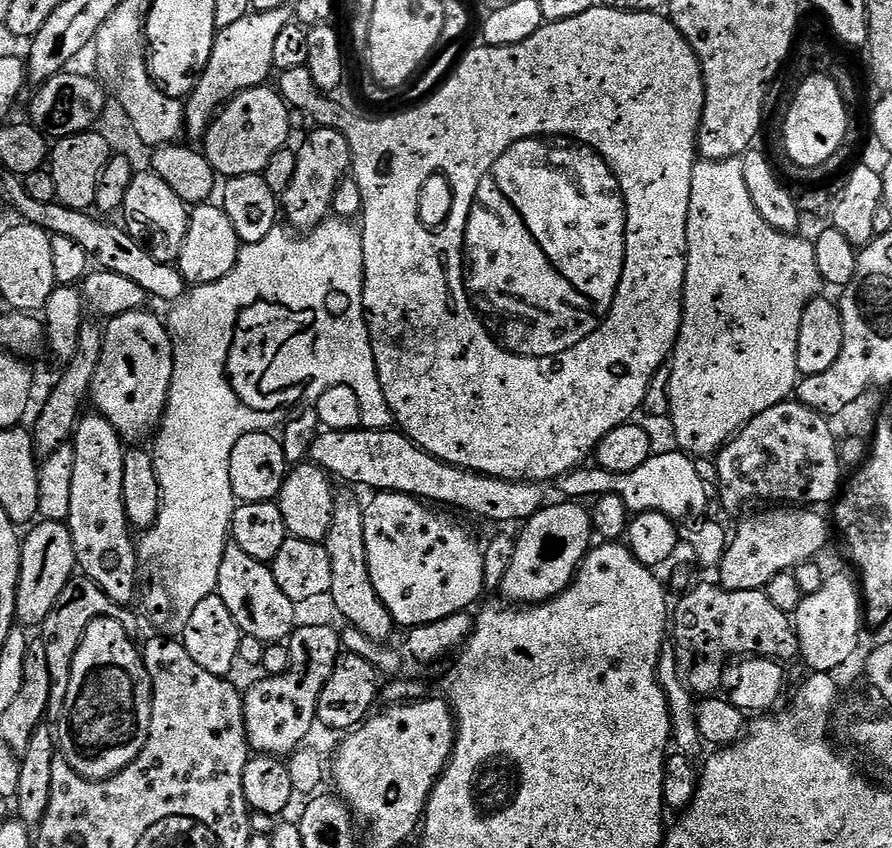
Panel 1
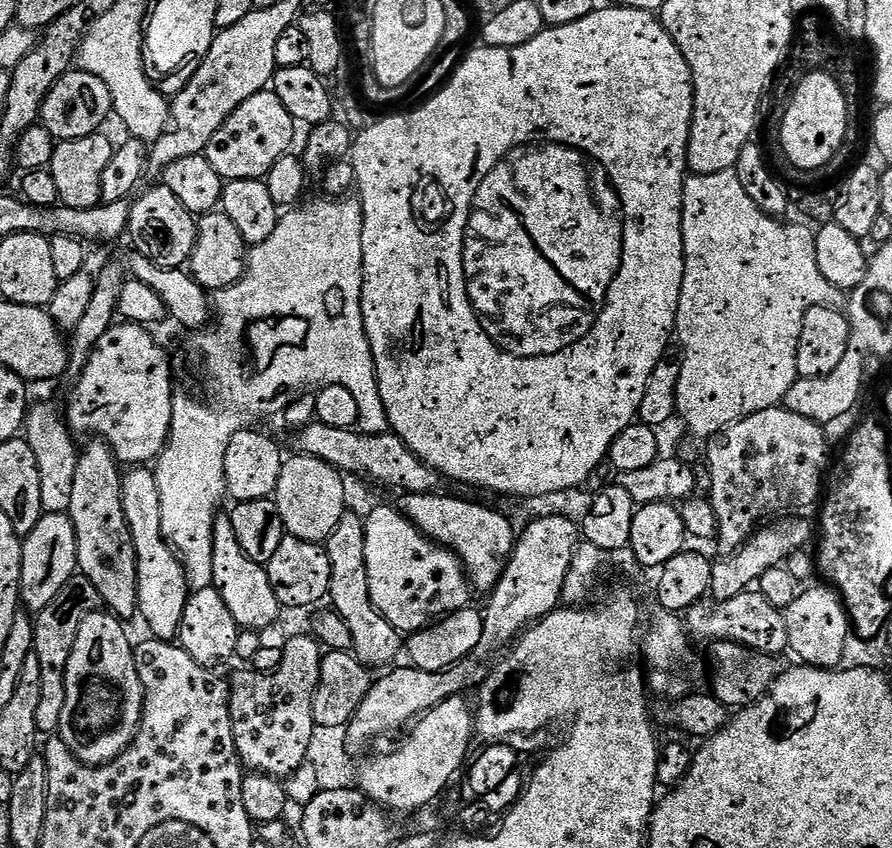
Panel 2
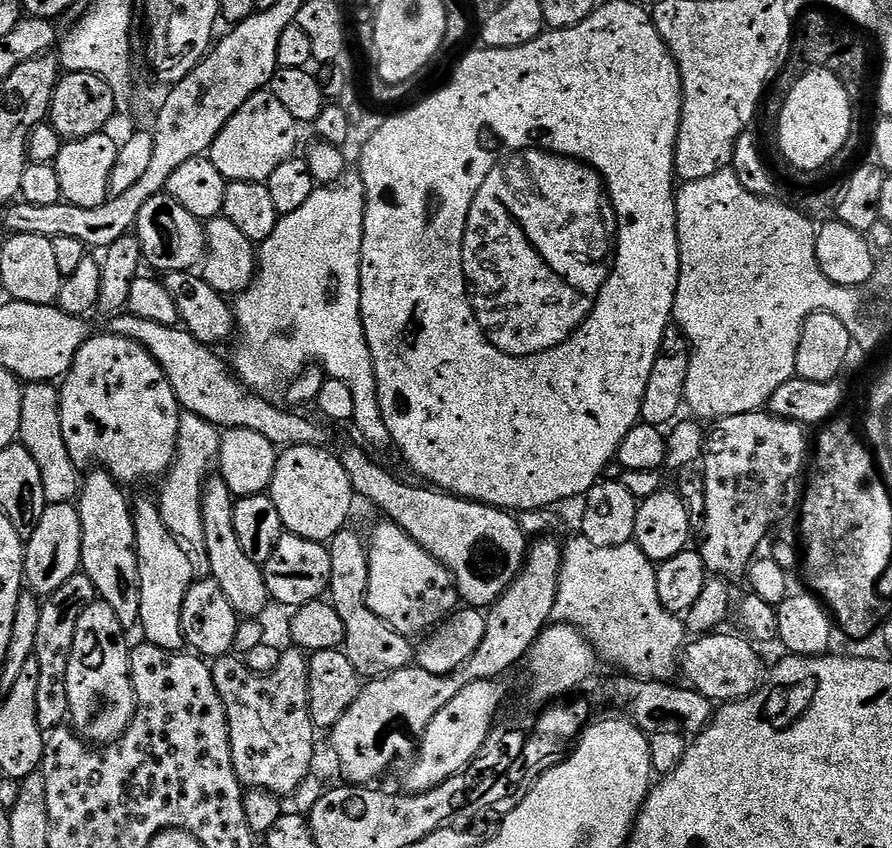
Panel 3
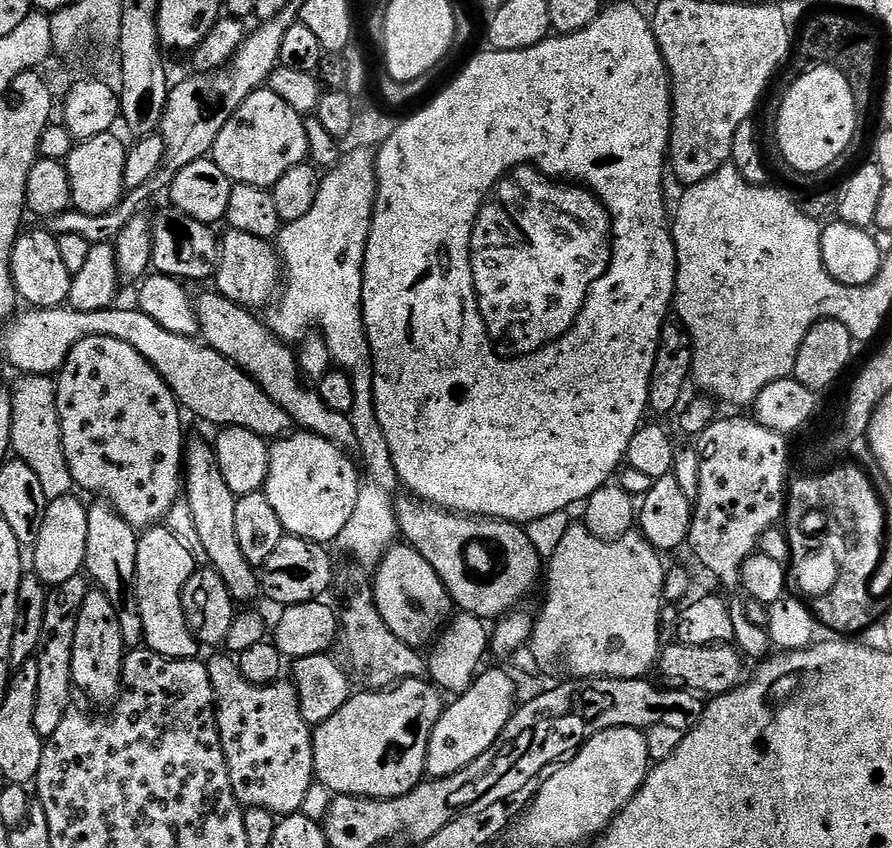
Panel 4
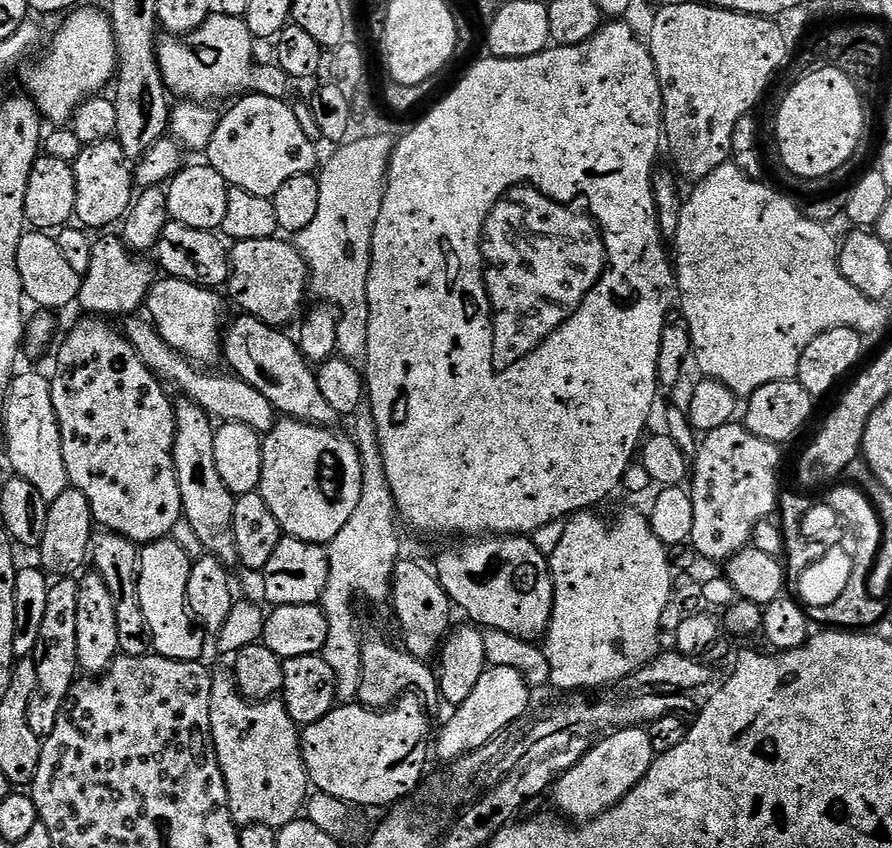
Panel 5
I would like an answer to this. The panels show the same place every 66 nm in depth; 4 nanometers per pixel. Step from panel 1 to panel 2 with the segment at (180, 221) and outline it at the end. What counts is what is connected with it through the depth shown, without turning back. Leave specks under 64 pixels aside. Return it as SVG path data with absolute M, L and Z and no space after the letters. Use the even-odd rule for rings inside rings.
M157 186L143 192L139 193L140 201L132 204L128 223L127 235L132 236L132 244L136 247L133 249L163 268L184 268L191 261L196 245L197 217L166 187Z

